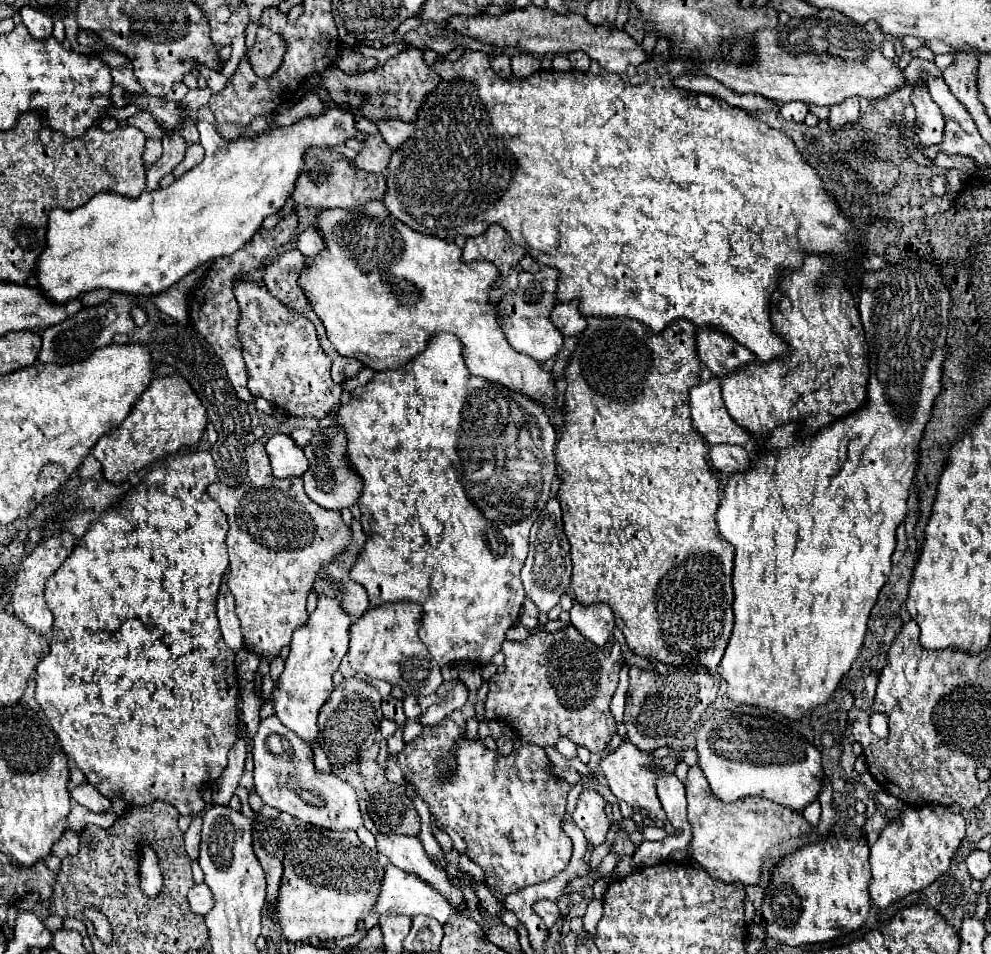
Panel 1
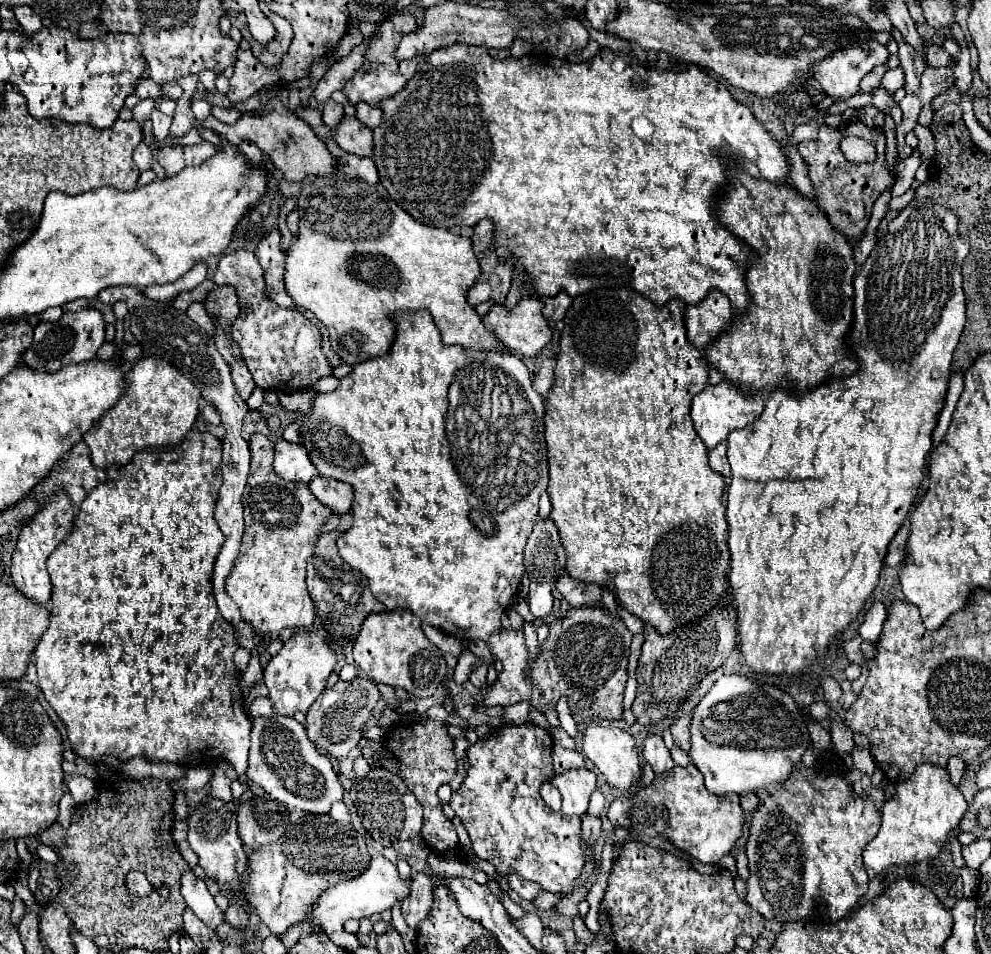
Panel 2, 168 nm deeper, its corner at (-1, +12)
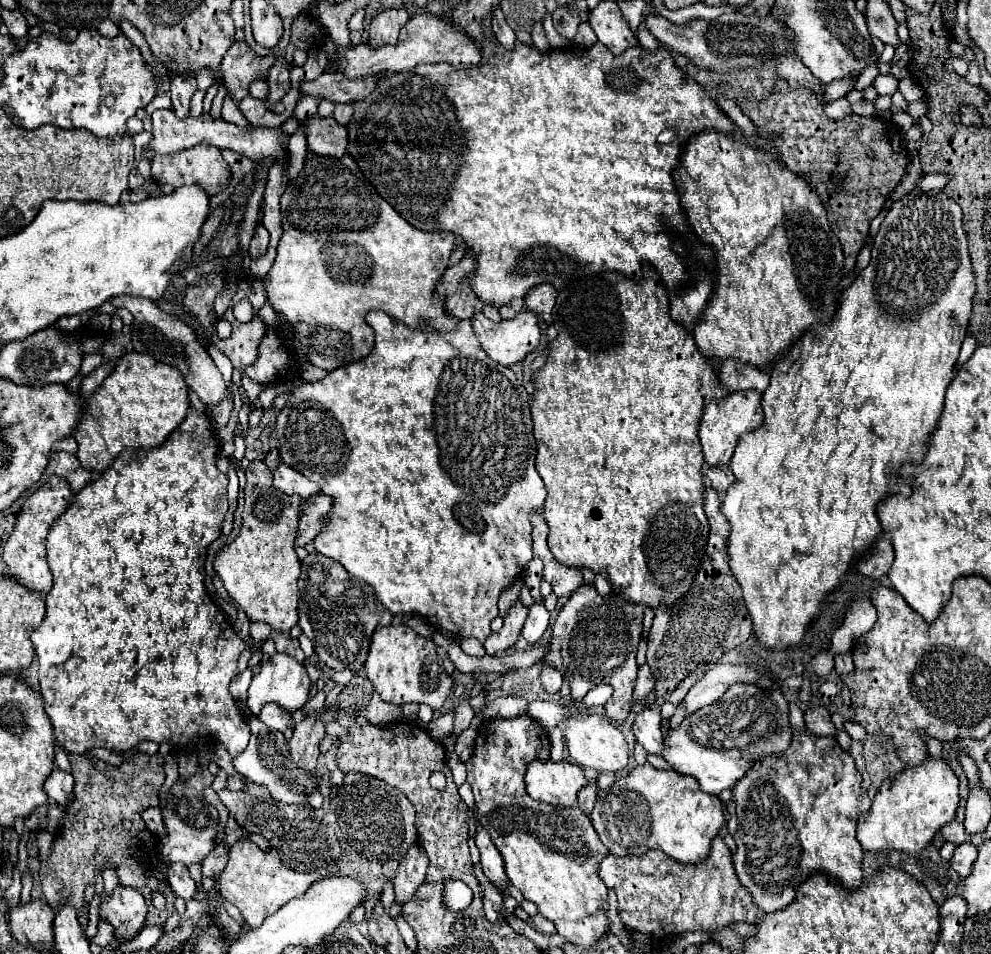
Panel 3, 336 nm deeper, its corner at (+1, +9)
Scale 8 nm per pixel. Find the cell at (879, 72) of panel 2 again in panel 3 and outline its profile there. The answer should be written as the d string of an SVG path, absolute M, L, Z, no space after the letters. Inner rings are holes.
M879 74L875 78L875 82L871 84L879 94L893 94L897 90L897 78L893 78L891 74Z

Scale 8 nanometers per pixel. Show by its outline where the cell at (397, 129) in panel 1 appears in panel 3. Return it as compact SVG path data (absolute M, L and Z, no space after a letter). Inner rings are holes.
M335 104L335 112L333 112L333 118L347 126L351 120L353 120L353 106L351 104Z

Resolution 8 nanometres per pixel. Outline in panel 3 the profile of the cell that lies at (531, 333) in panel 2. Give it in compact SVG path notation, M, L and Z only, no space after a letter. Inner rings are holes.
M529 310L519 312L513 320L501 320L497 324L493 324L485 314L475 314L471 324L481 348L487 350L491 360L503 366L521 362L537 348L541 338L539 318Z

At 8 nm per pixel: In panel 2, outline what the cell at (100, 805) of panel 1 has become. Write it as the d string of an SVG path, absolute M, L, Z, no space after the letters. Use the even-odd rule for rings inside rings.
M65 775L65 787L77 803L87 803L97 797L97 785L93 779L83 775Z

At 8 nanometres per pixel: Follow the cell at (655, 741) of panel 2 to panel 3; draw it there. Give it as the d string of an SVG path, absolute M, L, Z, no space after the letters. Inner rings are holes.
M645 706L633 722L635 740L655 756L663 756L663 736L661 736L661 716L659 706Z

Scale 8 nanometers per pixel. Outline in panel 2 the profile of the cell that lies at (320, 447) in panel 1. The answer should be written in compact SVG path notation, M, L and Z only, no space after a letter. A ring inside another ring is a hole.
M315 477L309 483L309 489L335 515L345 515L351 509L353 487L349 487L347 483L341 483L341 481L335 481L335 479L327 479L327 477Z

